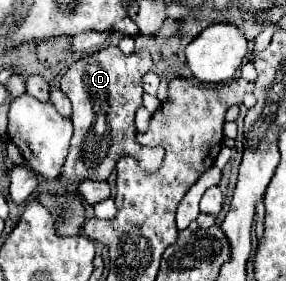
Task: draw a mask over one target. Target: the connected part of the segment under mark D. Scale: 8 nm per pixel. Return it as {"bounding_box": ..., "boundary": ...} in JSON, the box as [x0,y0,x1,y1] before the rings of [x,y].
{"bounding_box":[61,46,164,188],"boundary":[[[107,46],[87,58],[71,64],[61,78],[61,90],[69,96],[73,112],[73,138],[67,160],[61,170],[61,184],[69,188],[79,180],[107,180],[121,156],[137,156],[141,168],[155,172],[164,158],[163,148],[142,147],[135,140],[135,112],[141,106],[141,80],[151,70],[153,60],[147,50],[125,56],[117,46]]]}

